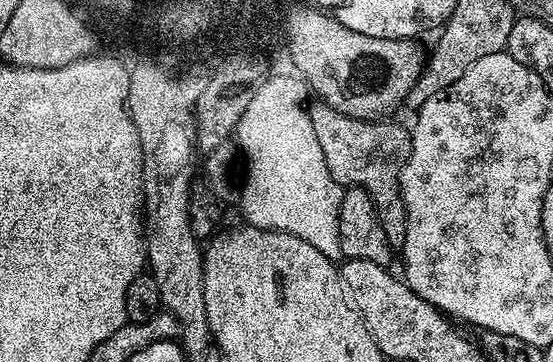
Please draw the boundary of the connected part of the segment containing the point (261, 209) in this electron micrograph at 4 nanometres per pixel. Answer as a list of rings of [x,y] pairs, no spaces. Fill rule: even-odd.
[[[291,76],[261,80],[250,99],[250,112],[241,118],[234,132],[239,152],[252,160],[250,221],[259,229],[276,229],[306,239],[326,259],[339,262],[344,257],[338,231],[342,187],[330,175],[326,159],[322,159],[322,147],[318,147],[304,106],[305,82],[299,76]]]

